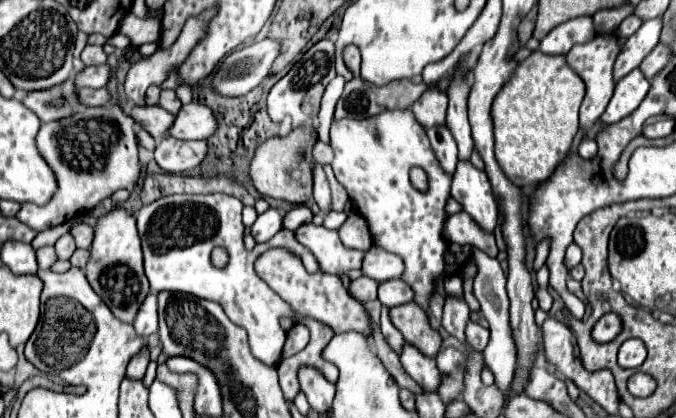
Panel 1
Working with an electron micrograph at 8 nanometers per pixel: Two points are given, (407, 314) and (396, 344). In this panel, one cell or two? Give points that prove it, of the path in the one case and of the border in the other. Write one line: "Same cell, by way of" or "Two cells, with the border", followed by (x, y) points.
Two cells, with the border (390, 309), (389, 312), (391, 322), (393, 322), (393, 324), (403, 333), (404, 339), (406, 341)

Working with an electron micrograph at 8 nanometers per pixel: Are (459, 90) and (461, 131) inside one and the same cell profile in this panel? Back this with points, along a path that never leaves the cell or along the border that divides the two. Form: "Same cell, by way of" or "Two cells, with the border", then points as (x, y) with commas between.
Same cell, by way of (461, 112)

